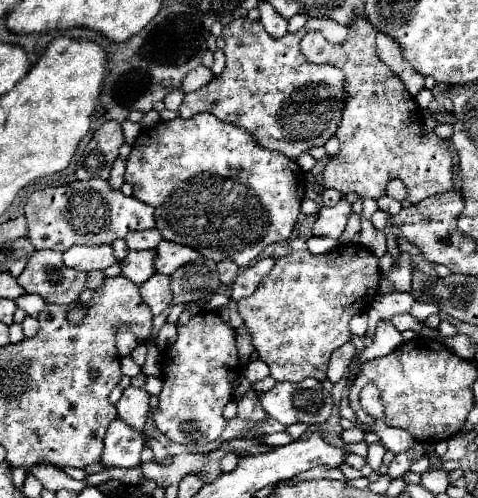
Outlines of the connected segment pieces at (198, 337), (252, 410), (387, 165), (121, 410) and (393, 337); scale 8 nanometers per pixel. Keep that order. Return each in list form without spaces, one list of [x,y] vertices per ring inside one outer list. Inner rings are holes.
[[[198,312],[188,324],[178,324],[176,342],[160,356],[164,388],[152,416],[156,428],[172,442],[196,448],[204,441],[202,446],[210,446],[222,434],[226,424],[222,410],[232,400],[234,380],[242,374],[234,334],[216,312]]]
[[[248,390],[240,400],[238,400],[238,416],[244,420],[252,420],[252,422],[262,422],[266,420],[266,412],[260,406],[260,400],[256,398],[258,392],[256,390]]]
[[[356,16],[348,24],[348,28],[350,28],[350,34],[348,34],[346,42],[342,42],[342,44],[332,44],[326,38],[322,38],[322,34],[318,34],[318,32],[310,32],[304,38],[302,54],[314,64],[332,64],[332,66],[340,68],[344,72],[344,82],[346,82],[344,112],[342,112],[342,120],[340,120],[338,130],[336,130],[340,150],[328,160],[322,176],[316,178],[314,174],[308,174],[306,184],[308,186],[320,184],[322,188],[334,188],[342,194],[356,192],[362,198],[374,198],[376,200],[376,198],[384,196],[384,188],[392,178],[400,178],[408,190],[410,204],[418,204],[424,198],[440,194],[440,192],[456,190],[454,188],[454,164],[452,164],[450,146],[436,132],[424,130],[422,108],[406,92],[406,88],[402,86],[402,80],[378,58],[378,54],[376,54],[376,34],[378,32],[362,16]]]
[[[128,386],[124,390],[124,396],[118,400],[116,404],[116,410],[118,410],[118,418],[122,422],[126,422],[130,428],[138,430],[140,434],[144,434],[144,424],[146,424],[146,418],[148,418],[148,398],[150,394],[142,388],[134,388],[134,386]]]
[[[380,320],[380,322],[378,322],[378,328],[376,328],[376,336],[372,338],[372,344],[360,352],[360,364],[358,364],[358,368],[354,370],[352,380],[358,376],[362,364],[372,362],[372,360],[382,358],[382,356],[388,356],[388,354],[394,352],[402,342],[404,342],[404,340],[402,340],[402,334],[400,334],[388,320]]]

